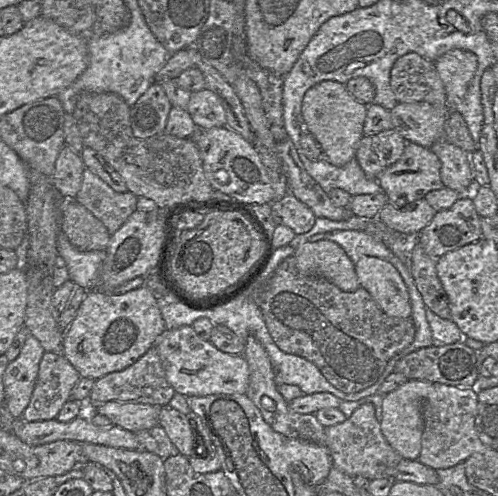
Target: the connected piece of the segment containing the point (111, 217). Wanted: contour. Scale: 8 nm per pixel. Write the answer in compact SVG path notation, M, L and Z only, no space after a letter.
M85 167L76 202L89 210L113 235L137 210L138 197L130 191L119 193Z

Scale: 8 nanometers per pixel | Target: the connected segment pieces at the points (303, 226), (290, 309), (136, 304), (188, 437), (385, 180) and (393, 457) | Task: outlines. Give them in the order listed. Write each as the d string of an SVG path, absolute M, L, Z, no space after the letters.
M291 193L272 202L271 210L275 224L291 228L296 235L310 231L315 224L313 211Z
M294 255L285 258L277 267L277 269L272 273L272 275L260 275L248 288L239 293L236 297L232 299L236 299L243 293L245 293L249 289L249 296L253 299L253 301L259 307L267 329L280 350L285 353L298 355L312 362L314 365L318 367L323 376L327 379L327 381L332 384L338 390L350 394L360 392L372 385L374 385L380 376L382 375L387 363L389 360L394 357L401 350L409 346L415 337L416 328L412 317L409 318L396 318L386 315L381 308L377 305L372 296L366 291L364 288L360 286L356 291L353 292L345 292L335 286L333 283L328 281L326 278L320 276L307 276L302 275L297 269L297 261Z
M147 286L123 294L87 291L77 315L64 333L62 354L80 377L97 380L123 370L145 354L166 331L160 300Z
M162 406L159 415L161 426L177 452L186 457L193 455L194 435L188 417L170 406Z
M408 142L399 160L381 172L377 181L387 195L388 203L394 204L401 196L404 196L407 202L411 203L424 198L431 191L444 187L440 171L441 162L431 149Z
M372 403L361 405L344 422L325 427L325 436L333 466L351 477L363 476L369 480L387 478L385 469L394 468L403 459L382 434Z

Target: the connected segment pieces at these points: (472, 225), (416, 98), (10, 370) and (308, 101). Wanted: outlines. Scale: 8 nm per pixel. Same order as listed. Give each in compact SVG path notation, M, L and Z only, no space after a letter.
M467 193L449 208L437 211L415 238L426 254L441 257L447 252L480 240L480 218L470 193Z
M416 53L399 57L390 72L390 87L397 103L427 102L446 106L446 92L433 62Z
M30 335L18 357L9 362L4 372L6 407L16 419L22 418L30 402L44 353L45 350L38 339Z
M323 81L306 91L301 108L301 120L323 151L323 157L332 165L341 167L355 158L356 149L364 136L363 127L367 106L356 100L346 84Z

